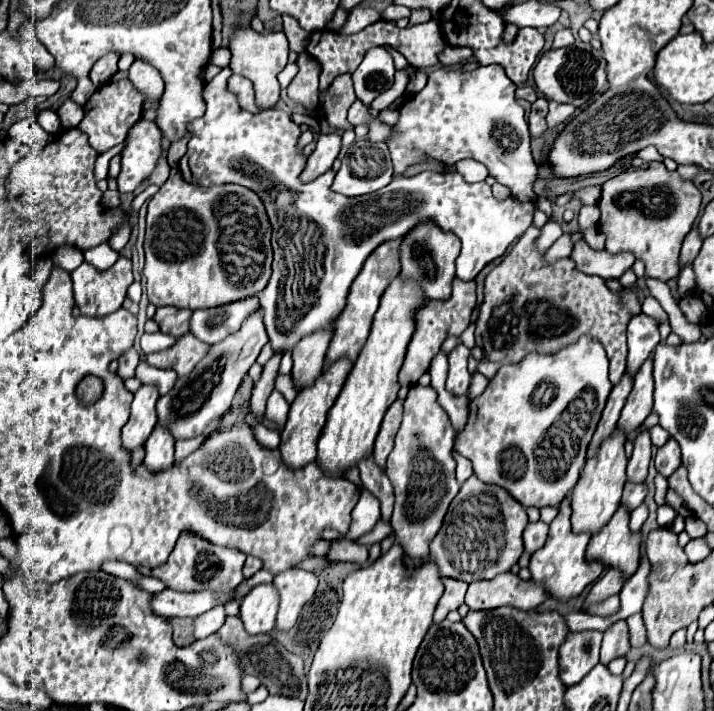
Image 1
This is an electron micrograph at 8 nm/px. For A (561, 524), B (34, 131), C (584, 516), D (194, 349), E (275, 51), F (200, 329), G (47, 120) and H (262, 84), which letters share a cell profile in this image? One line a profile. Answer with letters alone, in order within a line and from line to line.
A
B
C
D
E H
F
G

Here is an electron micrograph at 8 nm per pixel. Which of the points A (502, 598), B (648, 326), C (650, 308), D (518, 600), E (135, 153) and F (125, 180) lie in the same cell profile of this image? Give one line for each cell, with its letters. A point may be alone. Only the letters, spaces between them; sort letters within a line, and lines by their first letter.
A D
B
C
E F

